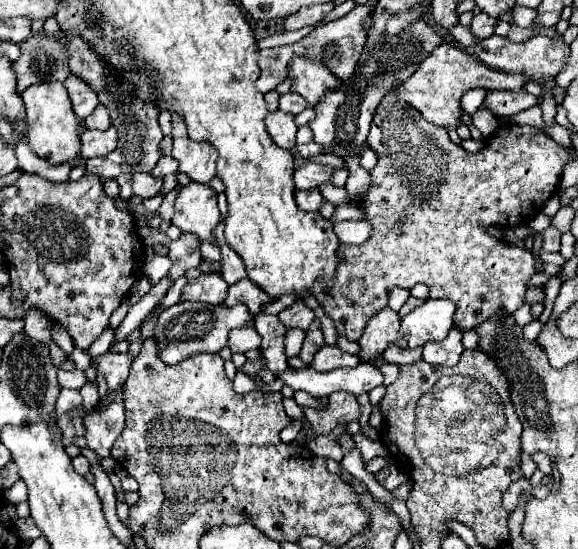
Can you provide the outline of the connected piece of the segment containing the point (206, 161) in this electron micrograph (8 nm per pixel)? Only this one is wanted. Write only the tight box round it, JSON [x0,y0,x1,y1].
[172,113,216,183]

